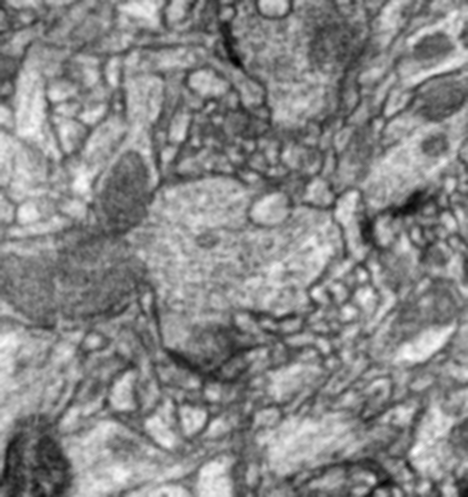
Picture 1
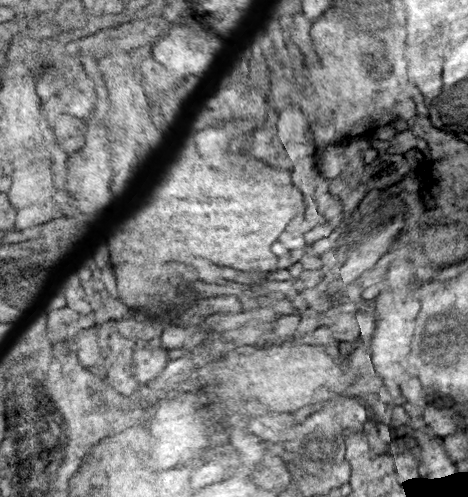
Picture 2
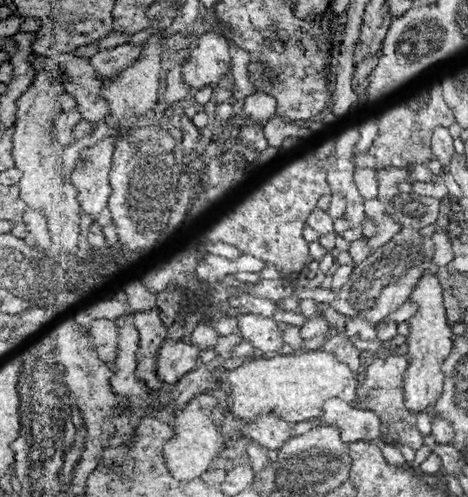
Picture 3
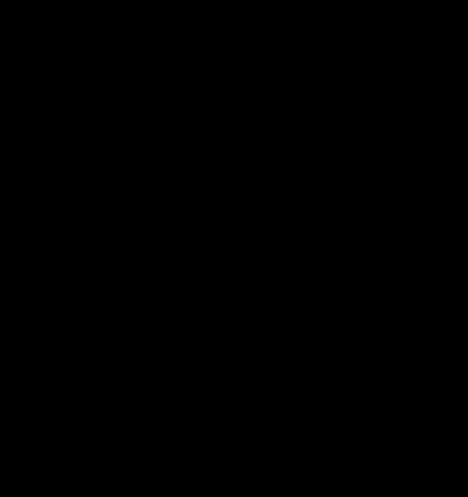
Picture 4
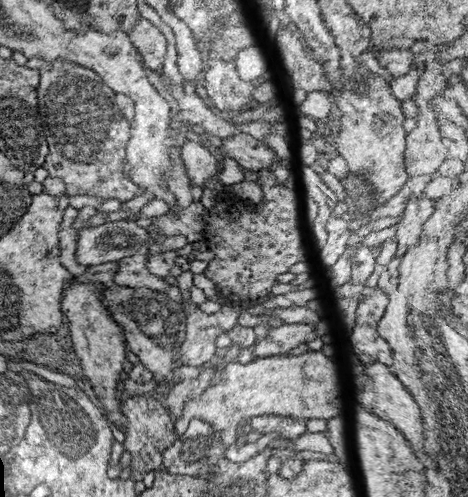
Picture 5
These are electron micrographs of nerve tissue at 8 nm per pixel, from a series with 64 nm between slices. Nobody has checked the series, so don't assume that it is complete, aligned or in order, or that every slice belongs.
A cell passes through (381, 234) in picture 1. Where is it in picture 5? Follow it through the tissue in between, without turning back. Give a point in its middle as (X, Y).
(157, 207)

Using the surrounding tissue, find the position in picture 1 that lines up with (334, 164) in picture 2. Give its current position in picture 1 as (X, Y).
(382, 233)

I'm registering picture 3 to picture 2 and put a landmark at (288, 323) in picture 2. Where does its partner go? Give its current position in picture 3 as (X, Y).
(315, 328)

